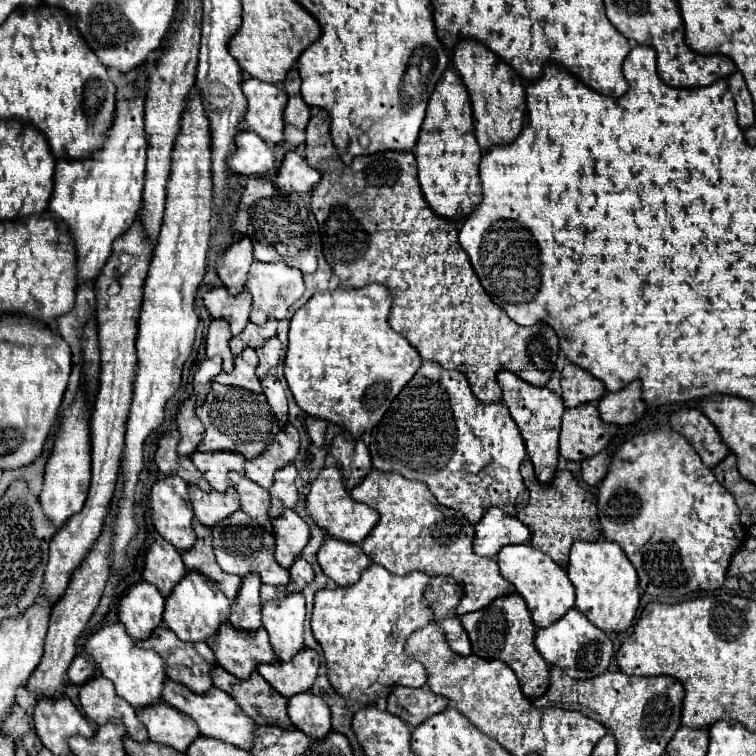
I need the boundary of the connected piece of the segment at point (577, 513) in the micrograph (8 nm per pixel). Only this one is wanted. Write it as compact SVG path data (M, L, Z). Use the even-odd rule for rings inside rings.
M528 457L522 461L520 473L522 473L526 489L530 491L530 501L528 501L526 509L518 515L518 519L532 531L530 545L540 549L542 553L546 553L560 567L566 567L572 543L598 541L598 537L600 537L596 499L590 491L586 491L584 487L578 485L578 481L572 477L570 471L558 471L554 481L548 485L548 489L538 483Z

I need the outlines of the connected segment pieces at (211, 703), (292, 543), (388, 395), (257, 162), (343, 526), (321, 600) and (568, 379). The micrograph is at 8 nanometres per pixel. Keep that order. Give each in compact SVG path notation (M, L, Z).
M166 681L166 687L162 689L162 699L166 703L170 703L174 709L186 713L188 717L192 717L200 729L202 735L212 737L212 739L220 739L232 745L238 745L240 749L248 749L252 747L252 739L254 739L254 721L238 707L238 703L224 693L218 687L210 687L206 693L194 693L190 689L186 689L182 683L176 681Z
M284 509L280 517L272 519L274 537L276 537L276 561L288 569L300 551L306 547L310 539L310 529L302 517L298 517L292 509Z
M382 285L316 293L290 321L284 377L302 411L362 437L414 377L422 359L388 325L392 297Z
M240 131L234 143L236 151L228 157L228 167L232 173L264 177L274 169L276 159L272 149L254 131Z
M336 465L326 467L318 473L318 479L312 483L310 493L306 495L306 513L314 519L314 523L320 529L328 531L328 535L344 539L354 545L360 545L366 539L366 535L374 529L374 523L378 521L378 513L374 509L350 499L348 491L342 487L342 475Z
M370 565L358 583L348 585L348 587L334 587L334 589L320 589L314 597L314 609L312 609L312 635L320 643L324 657L326 657L326 667L328 667L328 679L330 685L338 695L344 699L354 699L362 703L374 703L378 697L387 697L394 687L422 687L426 685L426 671L420 663L414 663L412 659L406 657L404 653L404 643L406 639L426 627L432 621L432 611L428 603L424 601L424 589L426 583L430 581L428 575L424 573L408 573L404 577L396 577L382 569L380 565Z
M568 363L562 371L562 399L566 407L594 403L606 393L604 383L582 371L578 365Z

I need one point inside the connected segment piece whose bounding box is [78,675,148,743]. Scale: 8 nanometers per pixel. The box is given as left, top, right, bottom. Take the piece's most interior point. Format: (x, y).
(99, 701)

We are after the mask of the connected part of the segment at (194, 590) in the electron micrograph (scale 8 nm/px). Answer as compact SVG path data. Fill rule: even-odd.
M188 571L184 579L178 583L178 587L174 587L170 597L166 597L162 621L166 623L168 629L172 629L178 635L178 639L198 643L212 637L218 631L218 625L228 621L228 615L230 615L230 601L218 589L218 583L206 579L198 571Z

